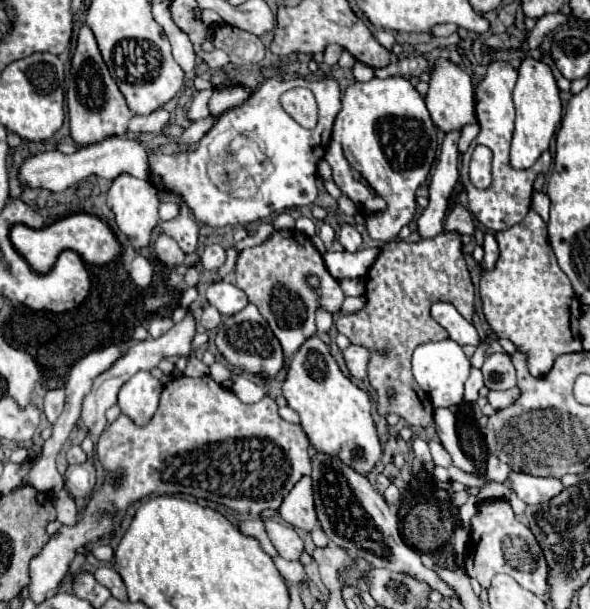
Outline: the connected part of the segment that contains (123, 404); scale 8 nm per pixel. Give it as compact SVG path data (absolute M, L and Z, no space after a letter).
M143 370L131 376L119 390L119 408L137 424L145 424L159 406L163 384L151 372Z

